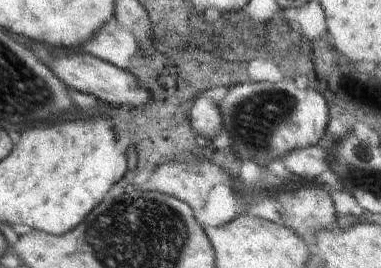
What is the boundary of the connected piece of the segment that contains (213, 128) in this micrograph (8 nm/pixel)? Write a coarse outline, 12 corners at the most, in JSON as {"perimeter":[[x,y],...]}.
{"perimeter":[[196,99],[188,120],[210,139],[223,128],[222,111],[210,99]]}

